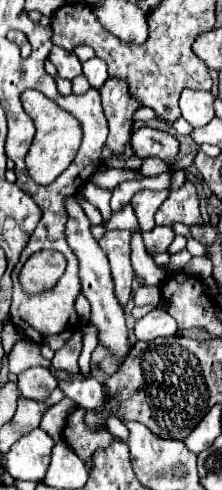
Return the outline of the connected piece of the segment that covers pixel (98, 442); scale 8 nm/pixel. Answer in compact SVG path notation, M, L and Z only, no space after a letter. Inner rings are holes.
M75 409L67 417L67 425L63 429L63 439L81 457L81 461L85 461L89 465L91 453L99 447L107 447L107 443L111 443L111 439L115 439L115 437L109 431L99 431L99 433L87 431L83 427L83 409Z

